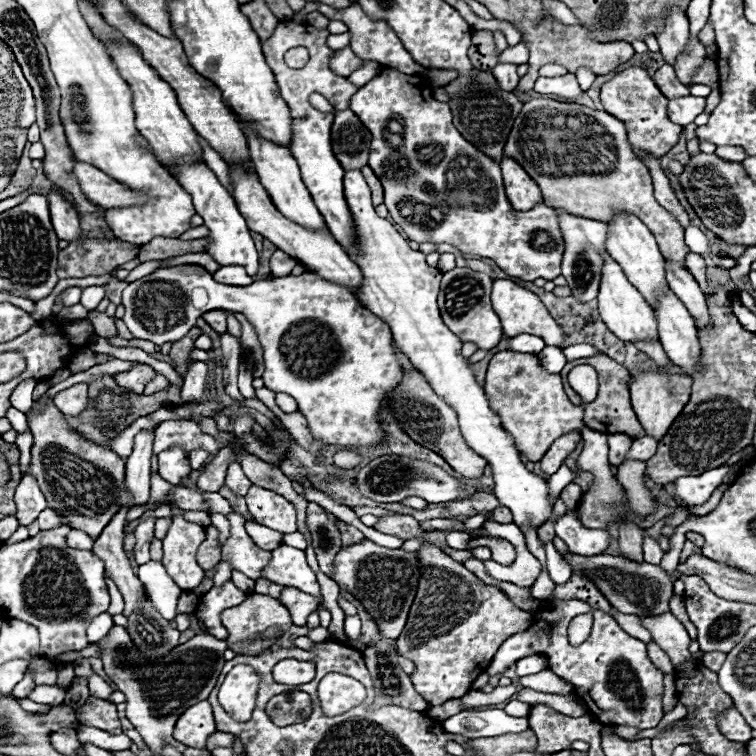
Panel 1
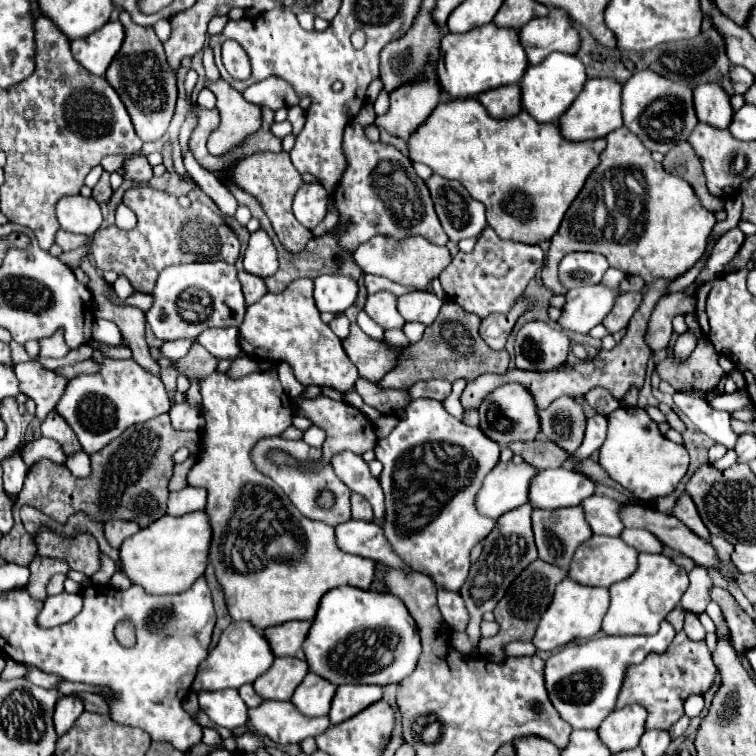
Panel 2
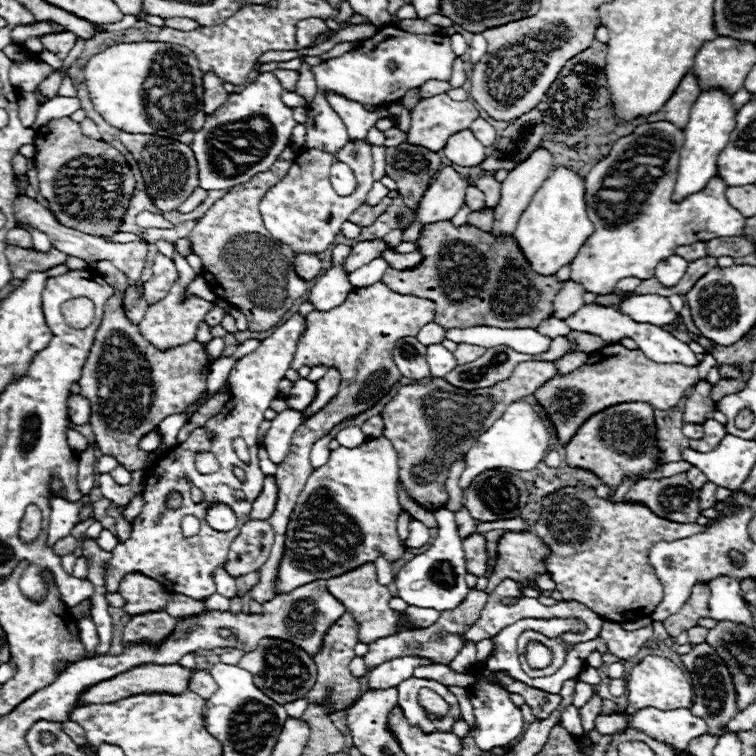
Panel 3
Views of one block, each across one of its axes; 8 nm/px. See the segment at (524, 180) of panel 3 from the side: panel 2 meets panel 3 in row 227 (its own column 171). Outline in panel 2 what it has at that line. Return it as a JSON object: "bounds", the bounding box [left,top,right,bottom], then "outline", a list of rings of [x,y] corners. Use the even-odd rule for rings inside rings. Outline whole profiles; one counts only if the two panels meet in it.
{"bounds":[166,486,206,516],"outline":[[[186,486],[178,492],[170,492],[166,512],[170,516],[184,516],[184,514],[190,514],[196,510],[204,510],[204,506],[206,506],[206,490]]]}

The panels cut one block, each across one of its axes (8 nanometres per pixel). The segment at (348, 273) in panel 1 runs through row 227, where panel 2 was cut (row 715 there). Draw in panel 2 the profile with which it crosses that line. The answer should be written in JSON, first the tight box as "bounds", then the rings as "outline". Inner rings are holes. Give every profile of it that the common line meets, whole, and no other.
{"bounds":[248,700,330,746],"outline":[[[264,700],[260,706],[250,708],[248,722],[254,728],[254,732],[284,746],[298,744],[306,738],[314,738],[330,726],[328,716],[306,718],[290,702],[272,700]]]}

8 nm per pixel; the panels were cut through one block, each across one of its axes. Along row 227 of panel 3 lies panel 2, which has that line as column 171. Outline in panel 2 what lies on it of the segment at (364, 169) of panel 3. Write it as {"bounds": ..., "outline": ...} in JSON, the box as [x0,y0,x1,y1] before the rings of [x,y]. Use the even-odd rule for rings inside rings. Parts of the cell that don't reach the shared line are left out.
{"bounds":[146,260,246,342],"outline":[[[220,260],[188,262],[164,268],[150,296],[154,298],[154,302],[152,308],[146,312],[146,320],[154,336],[162,342],[180,338],[194,340],[206,328],[238,328],[246,312],[236,268]]]}

